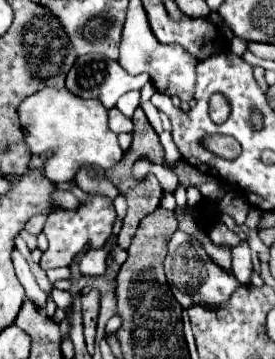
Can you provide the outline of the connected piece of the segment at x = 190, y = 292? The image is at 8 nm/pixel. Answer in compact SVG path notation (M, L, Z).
M175 231L169 239L169 251L165 257L165 275L169 281L169 287L175 295L175 299L181 303L183 309L189 309L191 305L203 303L203 305L223 305L231 299L235 289L239 287L239 281L235 275L219 267L211 257L207 257L205 247L201 241L197 241L193 235L187 235L183 231Z

